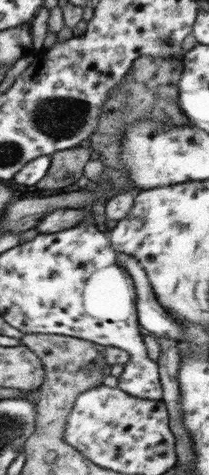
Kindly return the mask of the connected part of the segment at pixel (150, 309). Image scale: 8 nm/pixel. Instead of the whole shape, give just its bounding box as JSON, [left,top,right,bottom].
[116,251,185,342]

